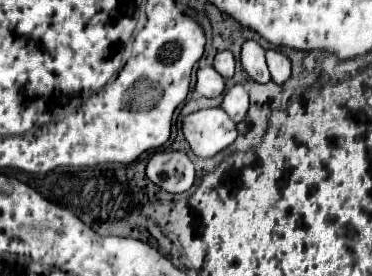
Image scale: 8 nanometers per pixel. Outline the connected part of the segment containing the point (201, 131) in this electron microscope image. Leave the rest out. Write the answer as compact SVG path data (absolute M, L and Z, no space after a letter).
M215 107L183 117L183 135L191 151L197 157L207 159L229 147L237 137L237 129L225 111Z

